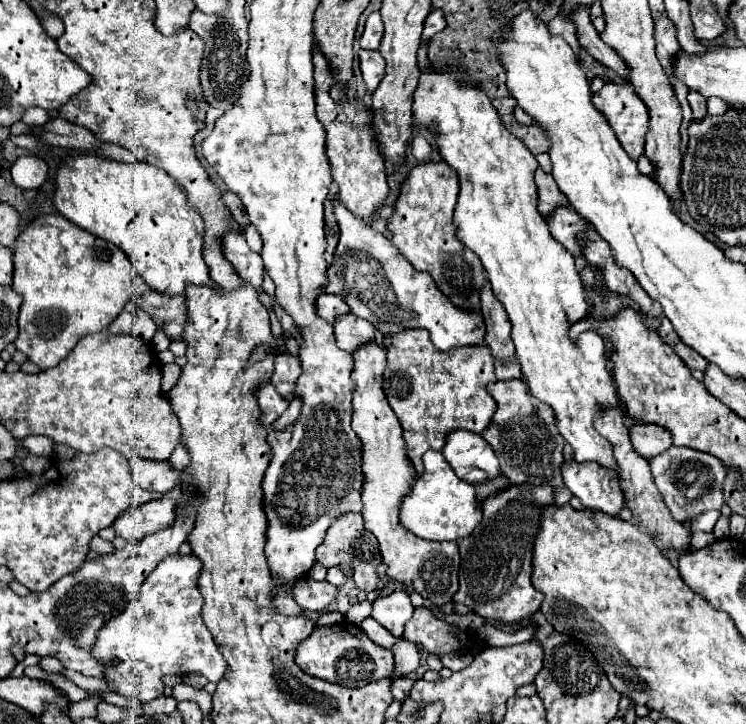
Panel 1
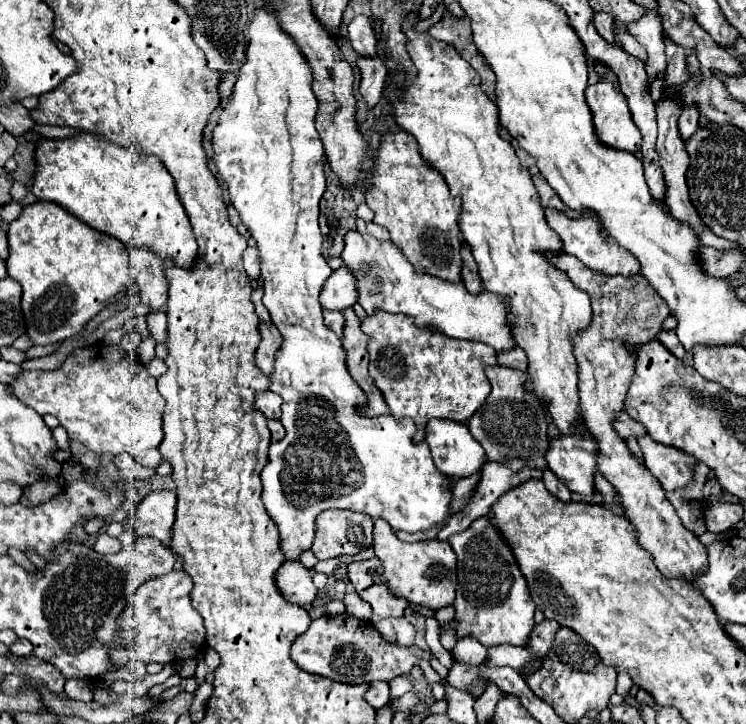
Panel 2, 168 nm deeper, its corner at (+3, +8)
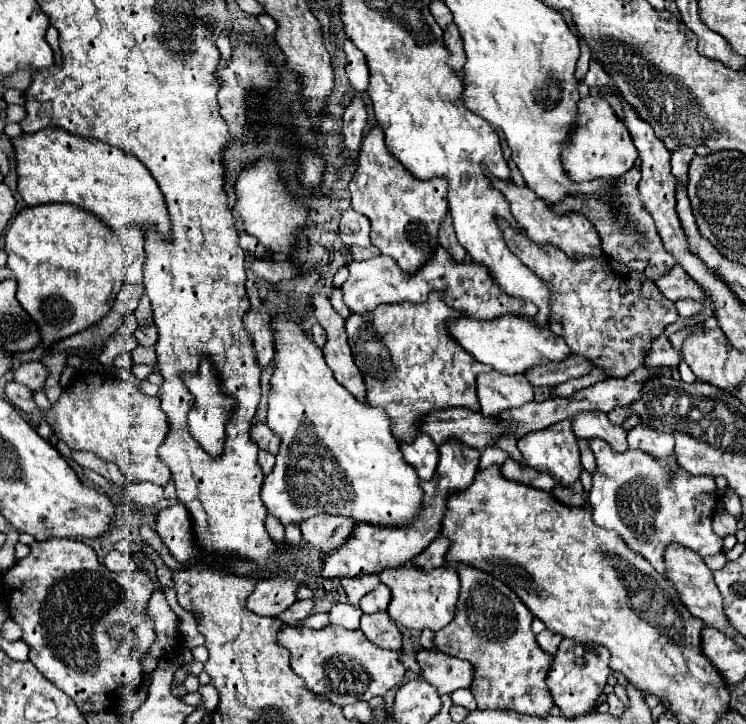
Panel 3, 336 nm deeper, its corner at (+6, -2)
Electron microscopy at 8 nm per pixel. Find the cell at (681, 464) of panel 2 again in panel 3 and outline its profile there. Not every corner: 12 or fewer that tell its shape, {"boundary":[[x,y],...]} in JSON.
{"boundary":[[649,423],[627,433],[629,449],[657,459],[673,453],[673,435]]}

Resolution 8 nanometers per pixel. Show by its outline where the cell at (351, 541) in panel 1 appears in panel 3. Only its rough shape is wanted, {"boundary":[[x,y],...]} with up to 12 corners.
{"boundary":[[315,515],[301,523],[303,539],[319,551],[345,543],[355,521]]}

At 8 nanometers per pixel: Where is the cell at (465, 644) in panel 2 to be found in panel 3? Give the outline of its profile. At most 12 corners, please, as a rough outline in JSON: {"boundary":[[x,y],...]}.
{"boundary":[[427,649],[415,659],[440,695],[473,681],[469,661]]}

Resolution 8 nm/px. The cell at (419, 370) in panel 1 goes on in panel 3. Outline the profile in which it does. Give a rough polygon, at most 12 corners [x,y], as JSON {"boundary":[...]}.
{"boundary":[[441,291],[347,319],[367,403],[393,435],[479,411],[491,371],[447,331]]}

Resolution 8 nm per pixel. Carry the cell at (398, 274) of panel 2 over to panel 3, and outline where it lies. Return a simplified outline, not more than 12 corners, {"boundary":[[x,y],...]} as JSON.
{"boundary":[[521,317],[449,321],[453,339],[503,375],[571,355]]}

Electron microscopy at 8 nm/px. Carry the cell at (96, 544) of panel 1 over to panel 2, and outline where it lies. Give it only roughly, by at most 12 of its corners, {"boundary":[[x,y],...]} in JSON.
{"boundary":[[98,533],[94,549],[98,553],[120,551],[116,537]]}

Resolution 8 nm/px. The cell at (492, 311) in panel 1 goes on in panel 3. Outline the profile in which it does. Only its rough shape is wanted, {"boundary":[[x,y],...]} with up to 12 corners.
{"boundary":[[451,215],[439,227],[439,243],[455,261],[465,261],[467,251],[455,237]]}

